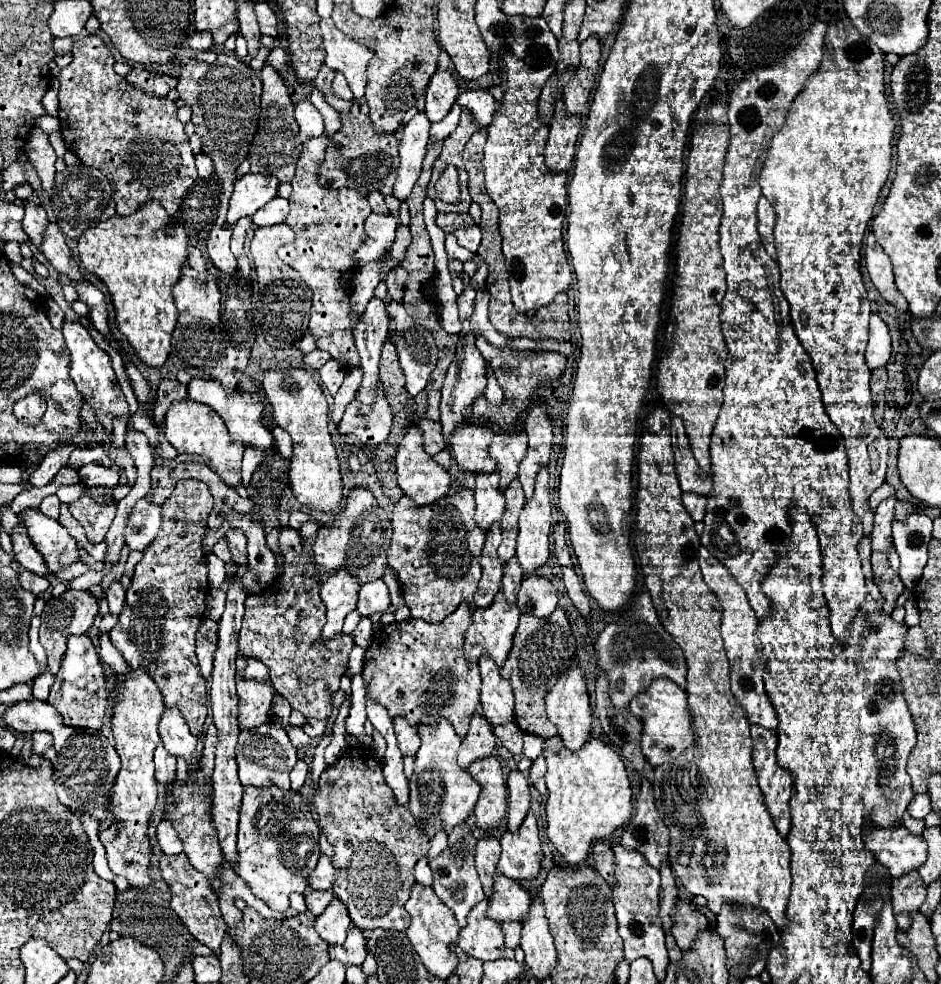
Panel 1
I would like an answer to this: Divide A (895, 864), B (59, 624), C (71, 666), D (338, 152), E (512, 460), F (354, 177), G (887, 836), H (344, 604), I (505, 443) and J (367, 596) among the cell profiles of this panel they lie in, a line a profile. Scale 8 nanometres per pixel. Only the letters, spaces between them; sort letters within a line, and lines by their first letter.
A G
B
C
D F
E I
H
J

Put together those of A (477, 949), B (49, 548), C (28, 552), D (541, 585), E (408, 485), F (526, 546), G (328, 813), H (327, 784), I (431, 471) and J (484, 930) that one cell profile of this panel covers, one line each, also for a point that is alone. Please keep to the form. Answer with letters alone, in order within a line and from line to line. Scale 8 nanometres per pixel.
A J
B
C
D
E I
F
G H

